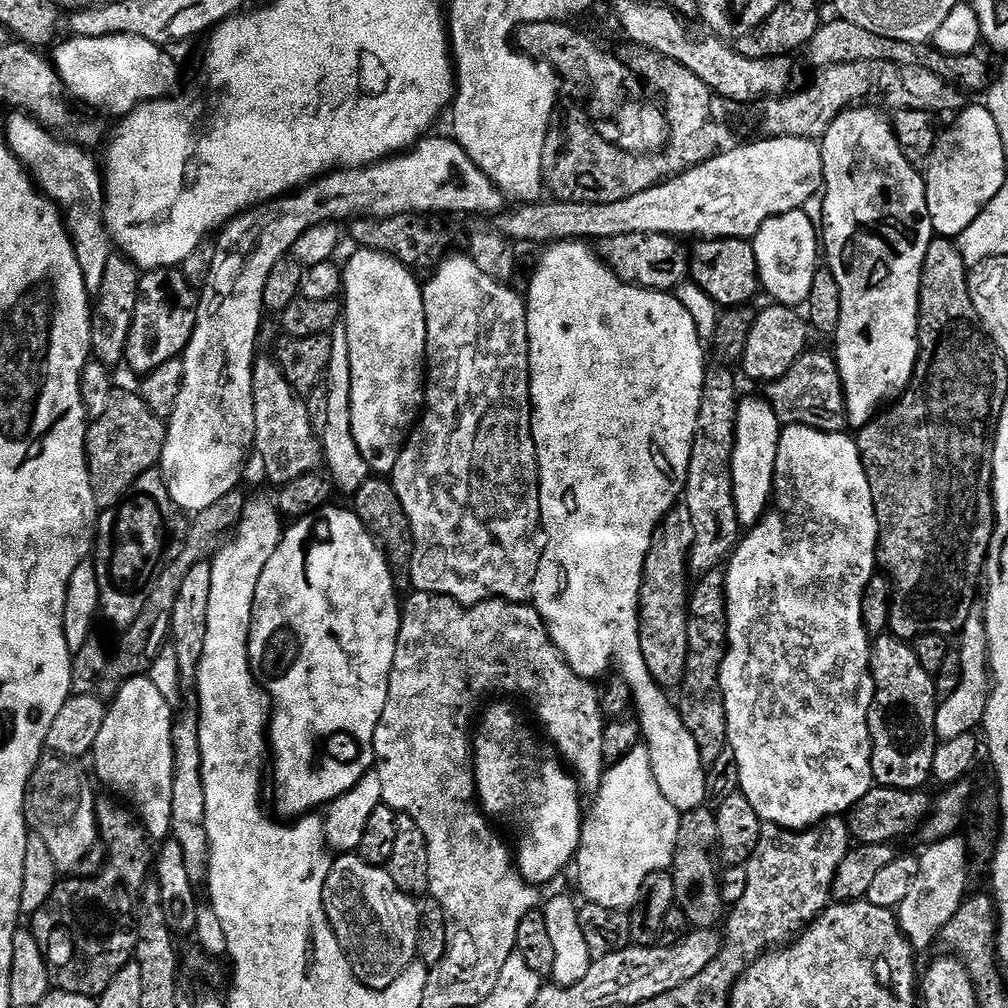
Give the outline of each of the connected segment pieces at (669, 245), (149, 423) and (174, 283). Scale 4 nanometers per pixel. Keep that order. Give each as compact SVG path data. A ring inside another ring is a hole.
M635 232L634 234L618 234L614 238L599 241L598 255L624 284L635 284L638 288L647 288L650 292L667 292L685 283L690 272L690 264L686 252L679 248L677 241L660 232Z
M113 391L106 414L89 423L88 436L84 440L84 454L88 458L88 484L92 487L97 509L111 509L139 476L146 475L151 468L153 471L159 465L167 433L165 421L156 416L150 406L146 406L139 391Z
M153 268L140 278L136 293L136 309L132 311L132 325L124 347L123 363L132 372L153 372L162 362L177 359L183 353L192 328L196 325L197 293L189 285L183 271L176 268Z

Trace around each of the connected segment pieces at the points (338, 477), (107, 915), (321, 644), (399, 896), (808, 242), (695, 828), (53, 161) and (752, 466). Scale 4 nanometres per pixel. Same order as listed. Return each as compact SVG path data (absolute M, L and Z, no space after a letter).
M337 326L330 333L330 351L328 353L328 371L326 373L328 401L326 402L326 430L322 433L322 460L328 463L327 475L333 485L347 494L355 494L362 482L370 479L370 473L362 454L358 454L358 446L354 442L354 434L350 426L350 360L348 343L343 327Z
M112 800L96 802L98 840L106 849L104 869L89 880L61 879L50 898L30 916L30 931L44 955L51 987L89 998L99 998L124 965L133 963L134 913L150 876L149 837L137 817L127 807L116 808L117 801Z
M325 506L311 516L301 516L287 525L280 544L266 562L256 583L256 597L252 602L252 624L248 629L248 666L252 677L261 689L266 690L270 701L270 756L276 759L276 808L284 818L300 818L313 810L323 809L346 794L373 767L373 732L380 721L388 693L388 675L392 669L396 639L400 629L401 601L396 601L396 584L392 581L393 569L376 547L376 541L365 530L355 511Z
M340 854L335 857L329 863L328 873L326 874L326 880L324 882L324 889L322 890L322 903L324 903L324 914L328 919L328 926L330 929L331 939L340 947L340 952L344 955L344 960L348 963L348 968L352 971L351 979L360 984L364 984L365 987L374 991L380 991L383 988L388 988L394 981L398 973L402 968L402 961L400 962L400 955L404 952L404 935L409 935L410 928L404 925L404 912L403 908L407 906L409 897L405 893L400 892L394 882L388 877L387 871L383 867L375 868L372 864L367 864L364 860L359 860L359 855L356 854Z
M797 210L778 214L766 222L752 237L750 243L756 259L756 274L758 284L772 295L775 303L783 304L786 308L799 309L807 305L810 286L814 283L814 274L818 267L818 257L822 248L818 243L818 228L812 225L807 211Z
M701 806L693 812L683 813L680 817L680 829L677 832L676 852L672 855L672 867L670 877L673 882L672 894L675 903L681 912L685 913L689 925L708 926L712 919L715 918L716 908L720 904L720 896L716 893L716 868L712 865L712 856L714 860L714 849L716 848L716 818L707 807Z
M17 110L8 120L2 132L8 141L12 155L24 165L37 188L47 196L56 207L64 211L65 229L73 239L75 256L86 282L89 295L96 295L101 289L102 274L106 262L112 255L112 248L104 227L104 198L106 184L102 172L96 169L89 153L75 144L63 144L59 135L44 128L31 114Z
M752 396L749 400L741 399L736 410L735 442L731 452L731 484L734 494L737 523L749 528L759 523L767 511L772 494L772 476L776 469L777 444L780 441L782 425L768 404L767 399Z

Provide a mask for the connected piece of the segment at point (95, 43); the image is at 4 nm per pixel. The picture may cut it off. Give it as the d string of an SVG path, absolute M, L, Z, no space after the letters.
M114 34L102 38L86 38L85 36L72 36L65 44L55 45L56 53L50 56L54 71L64 84L67 95L100 112L109 112L112 116L123 118L133 112L140 104L151 100L162 100L173 95L177 87L176 79L180 76L180 68L172 61L171 51L165 50L161 45L150 42L146 38L138 38L128 34Z

